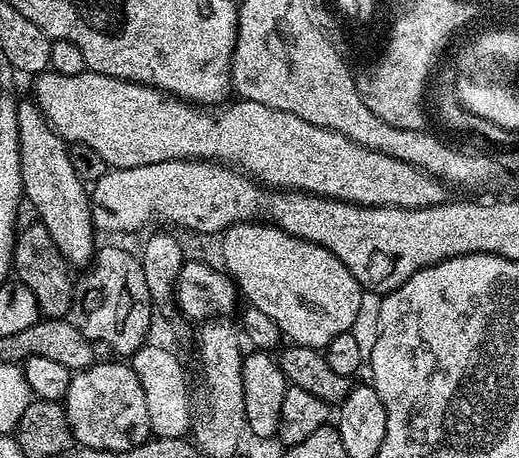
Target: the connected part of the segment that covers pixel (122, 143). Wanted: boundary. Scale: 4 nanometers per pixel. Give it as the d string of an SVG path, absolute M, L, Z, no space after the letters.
M48 69L34 76L33 83L33 102L39 106L39 111L63 142L68 145L89 145L89 149L94 149L108 168L157 165L157 161L174 159L206 159L236 168L271 189L305 191L309 195L323 195L326 199L360 203L363 207L417 209L446 203L449 199L448 188L442 179L427 175L421 169L380 151L365 149L341 133L301 121L301 117L293 113L269 109L269 105L261 105L252 99L236 98L235 103L227 101L208 109L168 95L158 87L114 79L90 69L73 77L65 77Z

